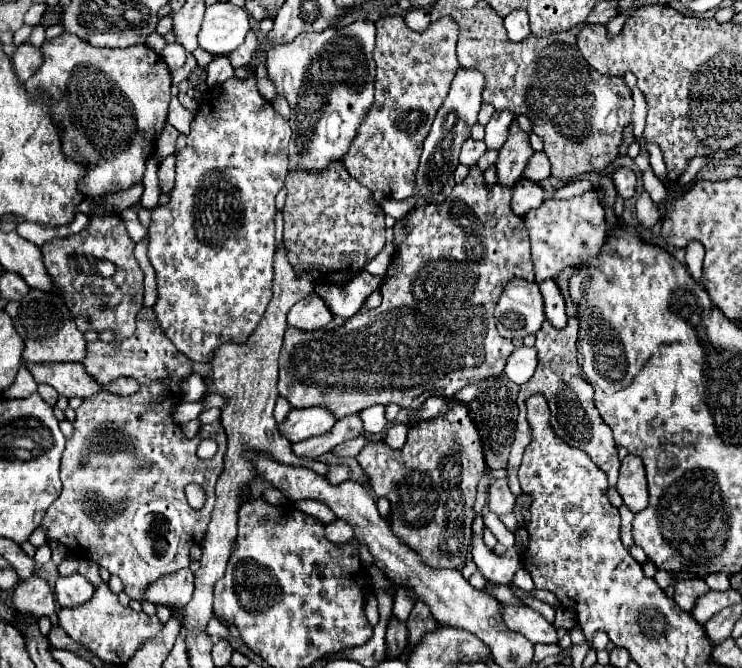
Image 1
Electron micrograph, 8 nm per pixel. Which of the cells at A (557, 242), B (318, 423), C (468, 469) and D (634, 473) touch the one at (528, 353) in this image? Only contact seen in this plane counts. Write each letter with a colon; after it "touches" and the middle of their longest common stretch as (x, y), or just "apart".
A: apart
B: apart
C: apart
D: apart

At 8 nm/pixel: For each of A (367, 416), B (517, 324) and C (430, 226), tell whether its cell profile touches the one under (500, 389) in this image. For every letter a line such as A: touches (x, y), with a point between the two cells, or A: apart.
A: apart
B: apart
C: touches (490, 376)

